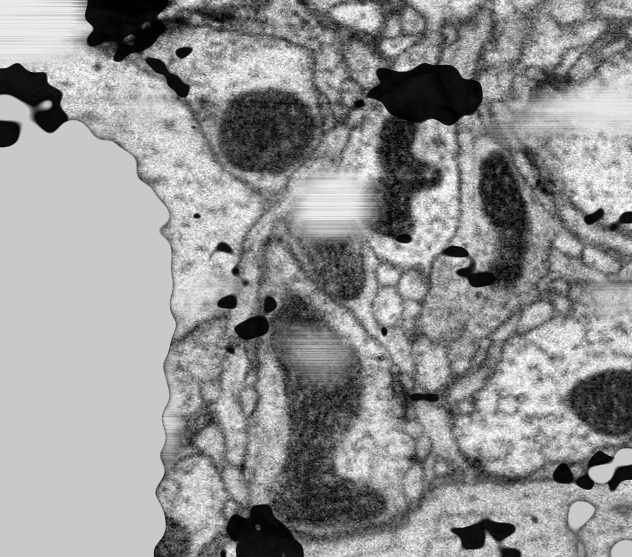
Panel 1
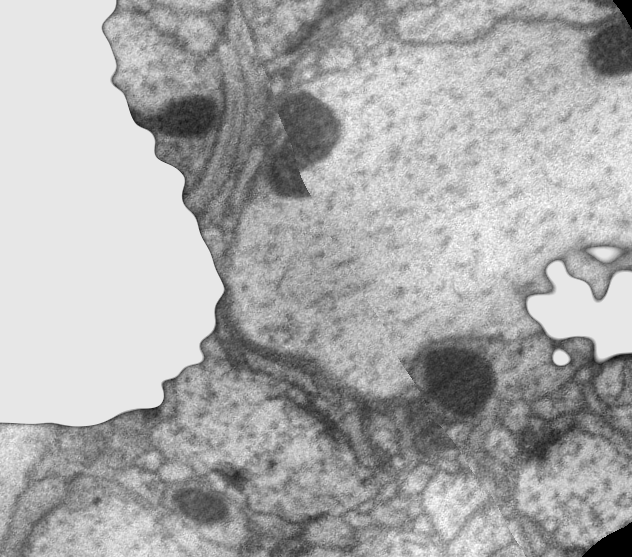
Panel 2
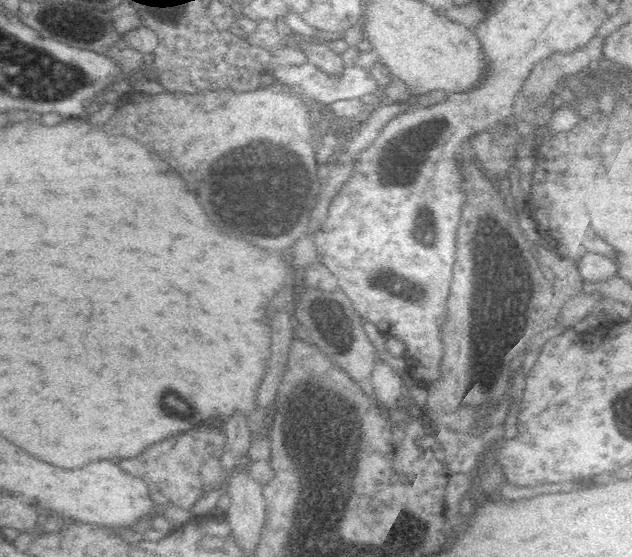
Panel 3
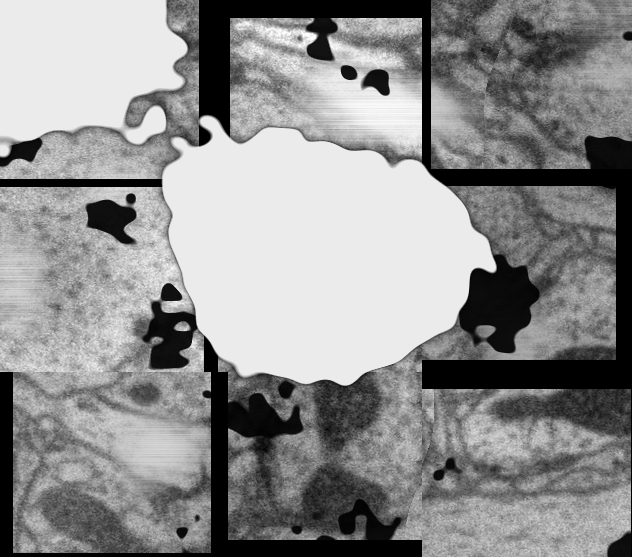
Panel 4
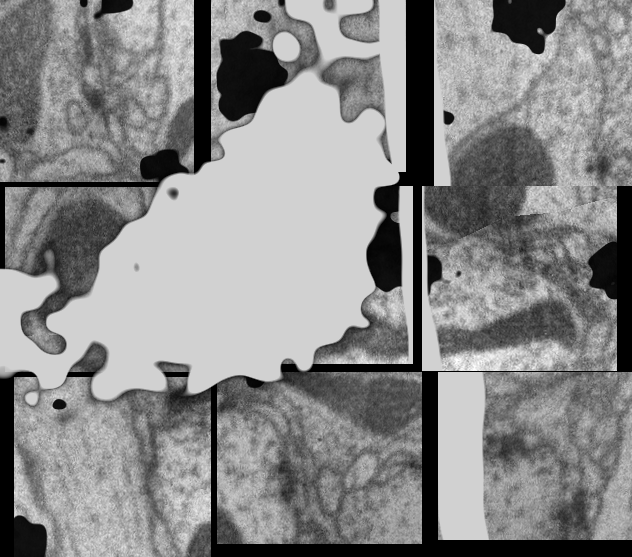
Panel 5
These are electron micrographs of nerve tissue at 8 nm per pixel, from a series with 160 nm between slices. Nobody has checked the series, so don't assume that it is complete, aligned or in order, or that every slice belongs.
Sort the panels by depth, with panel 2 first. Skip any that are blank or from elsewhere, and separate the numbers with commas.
2, 5, 3, 1, 4

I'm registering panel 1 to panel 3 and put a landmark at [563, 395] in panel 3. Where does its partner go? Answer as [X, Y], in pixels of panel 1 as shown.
[540, 388]

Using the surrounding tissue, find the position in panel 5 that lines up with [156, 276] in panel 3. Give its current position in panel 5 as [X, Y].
[349, 64]

